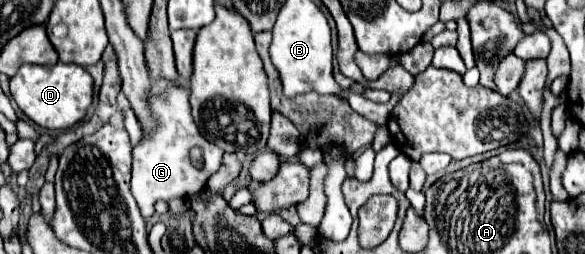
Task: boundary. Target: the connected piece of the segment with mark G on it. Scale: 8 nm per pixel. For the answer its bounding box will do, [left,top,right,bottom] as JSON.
[132,81,224,219]

